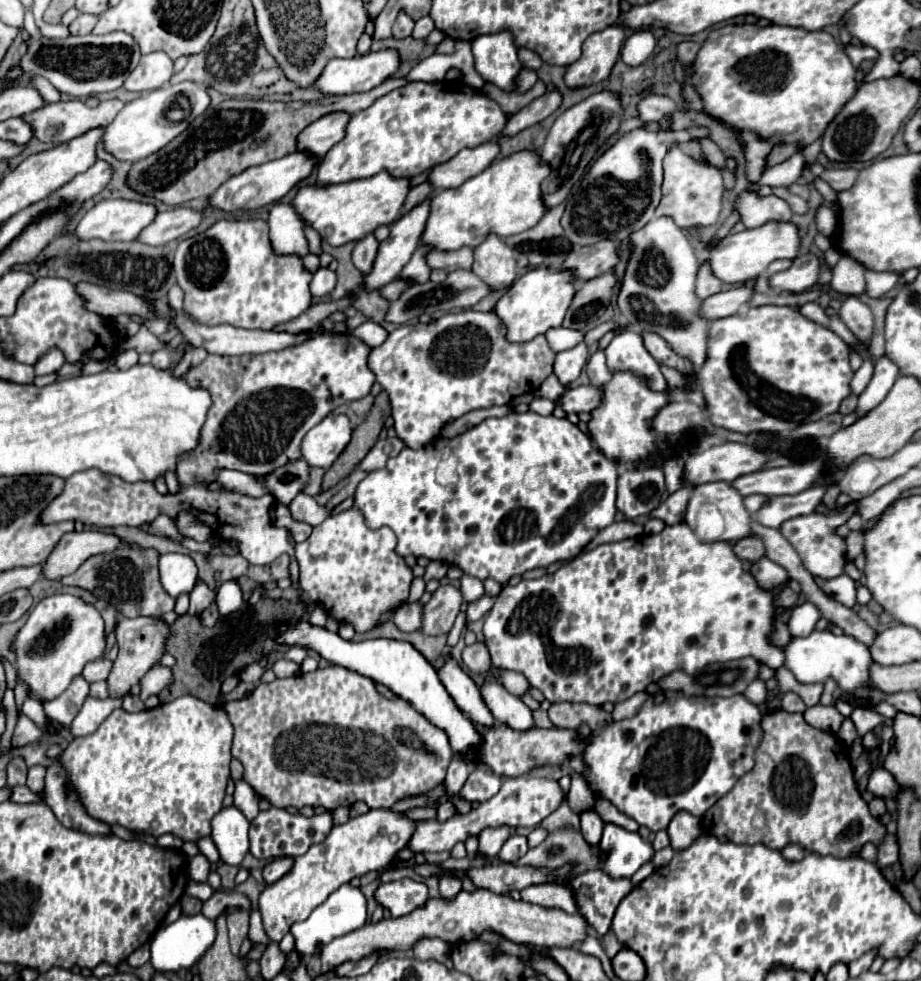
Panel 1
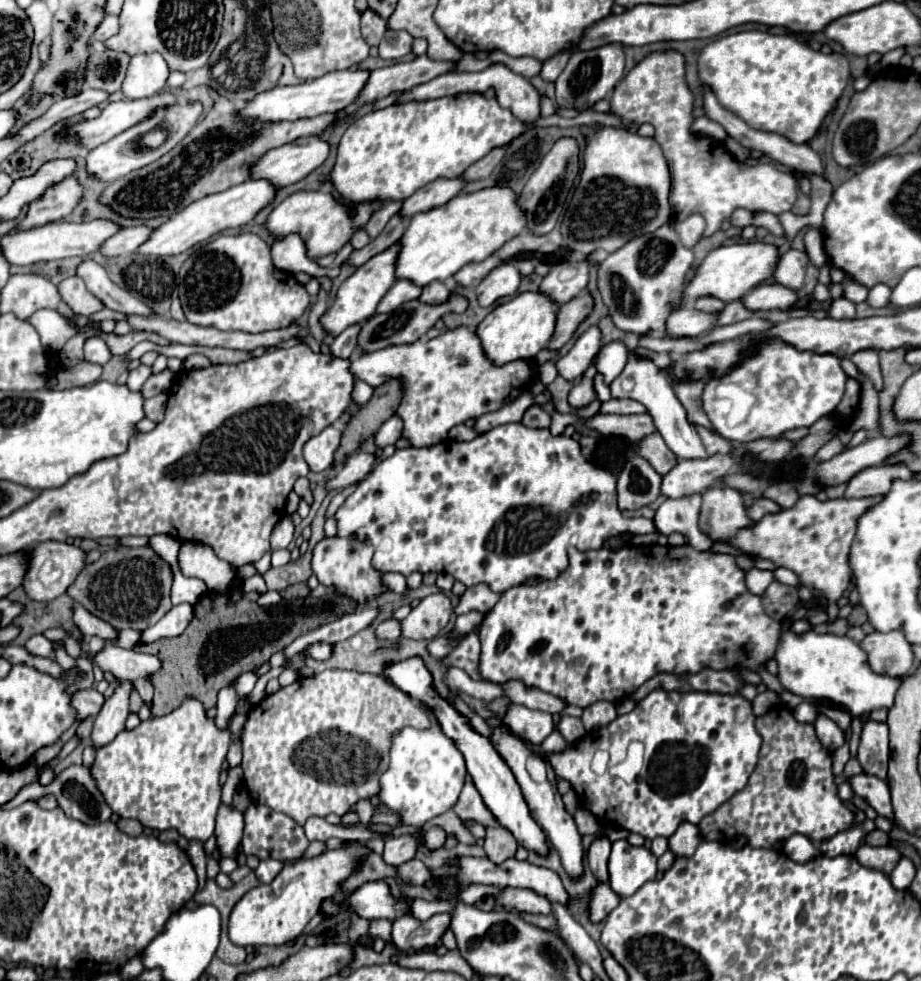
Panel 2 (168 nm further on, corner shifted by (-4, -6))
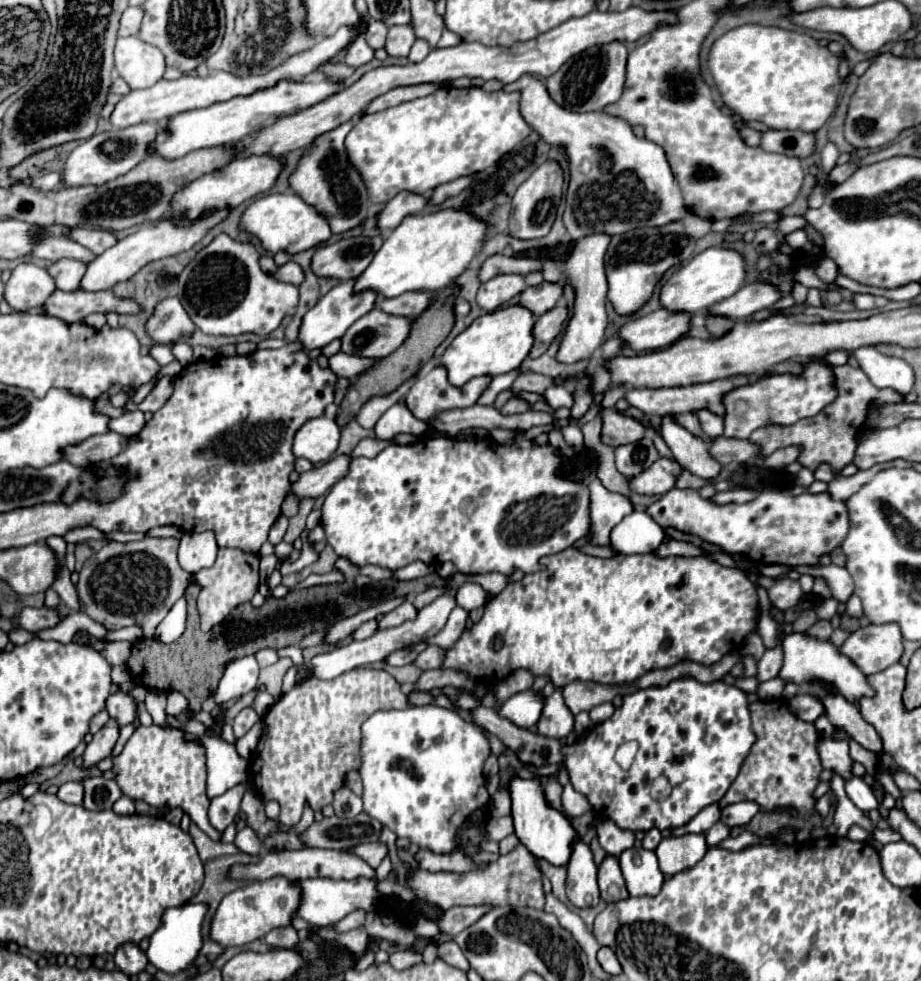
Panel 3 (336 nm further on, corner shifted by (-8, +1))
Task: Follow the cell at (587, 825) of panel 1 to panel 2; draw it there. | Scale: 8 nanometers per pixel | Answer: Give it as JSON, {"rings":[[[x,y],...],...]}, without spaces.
{"rings":[[[596,838],[588,850],[588,866],[598,882],[608,882],[608,856],[610,856],[610,840]]]}

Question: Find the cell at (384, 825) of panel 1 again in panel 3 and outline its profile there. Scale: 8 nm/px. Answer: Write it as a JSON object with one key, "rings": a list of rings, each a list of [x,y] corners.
{"rings":[[[272,877],[272,881],[252,881],[228,893],[214,915],[210,937],[224,947],[236,947],[262,939],[276,927],[290,927],[292,919],[296,917],[296,901],[300,901],[300,889],[292,889],[288,881],[290,879],[286,877]]]}

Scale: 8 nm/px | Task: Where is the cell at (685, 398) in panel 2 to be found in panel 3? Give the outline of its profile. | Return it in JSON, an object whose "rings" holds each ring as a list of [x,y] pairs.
{"rings":[[[700,409],[700,411],[696,411],[696,415],[698,415],[700,425],[702,425],[702,429],[704,429],[706,435],[710,435],[712,439],[716,439],[716,437],[722,435],[724,423],[722,423],[722,417],[720,415],[712,413],[710,409]]]}

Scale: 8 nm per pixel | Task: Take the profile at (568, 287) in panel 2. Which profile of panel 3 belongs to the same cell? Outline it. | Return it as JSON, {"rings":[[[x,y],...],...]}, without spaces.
{"rings":[[[566,279],[556,281],[556,283],[544,281],[540,285],[526,287],[520,295],[520,305],[528,307],[534,315],[544,315],[548,309],[552,309],[562,299],[564,285],[566,285]]]}

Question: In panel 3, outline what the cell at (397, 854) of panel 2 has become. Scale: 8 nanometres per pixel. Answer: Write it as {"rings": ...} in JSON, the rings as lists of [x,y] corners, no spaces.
{"rings":[[[382,841],[364,843],[364,845],[356,845],[352,849],[352,853],[360,855],[368,865],[372,865],[372,869],[378,869],[378,865],[382,863],[382,859],[388,855],[388,845],[382,843]]]}

